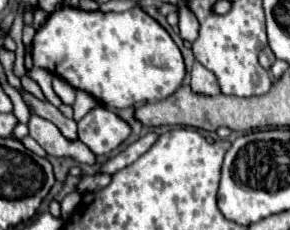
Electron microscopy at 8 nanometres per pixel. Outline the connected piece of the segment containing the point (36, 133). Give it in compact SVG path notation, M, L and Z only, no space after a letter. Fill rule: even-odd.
M31 115L29 121L29 135L49 153L55 157L73 157L79 163L87 163L87 165L95 165L95 155L81 143L81 141L67 141L61 131L47 119Z

